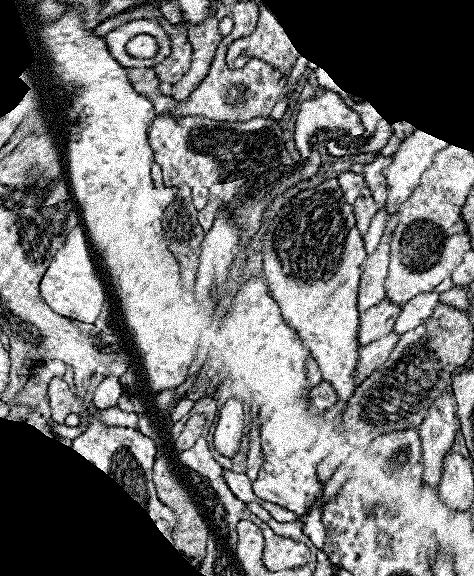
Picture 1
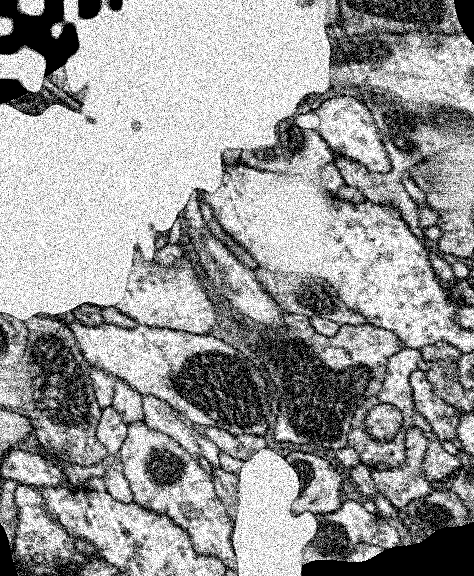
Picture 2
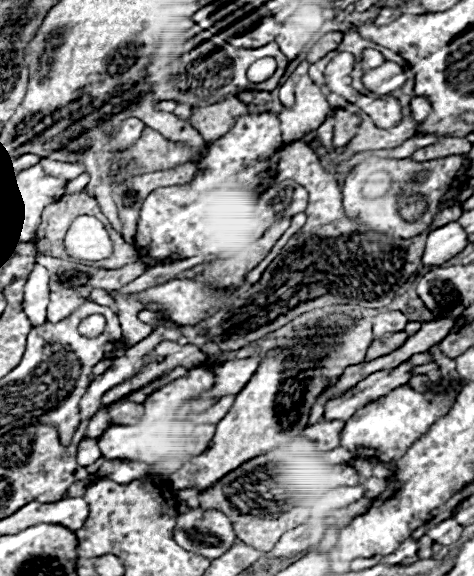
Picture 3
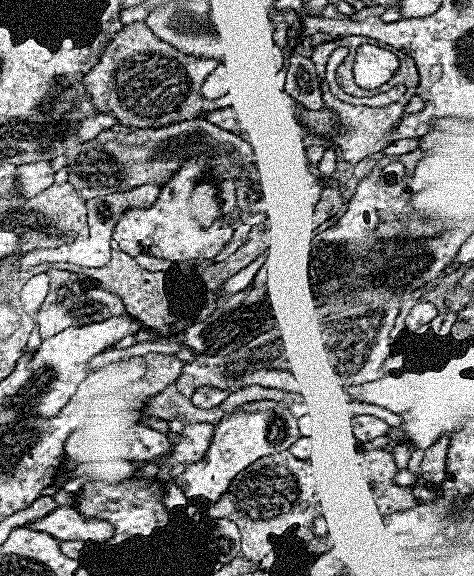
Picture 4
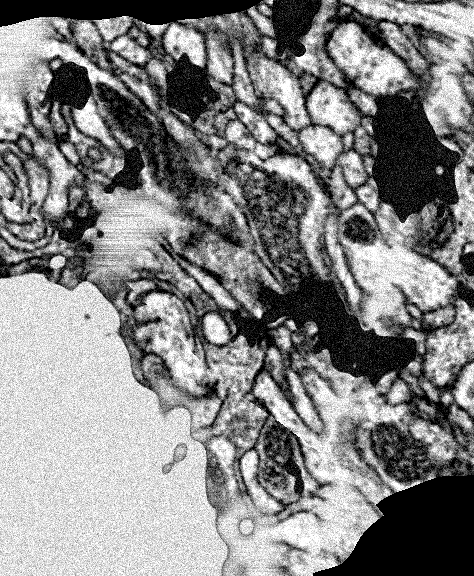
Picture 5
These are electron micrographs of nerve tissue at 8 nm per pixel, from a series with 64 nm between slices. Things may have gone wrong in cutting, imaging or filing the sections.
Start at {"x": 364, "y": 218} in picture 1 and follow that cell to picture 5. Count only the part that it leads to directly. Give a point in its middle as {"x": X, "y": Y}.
{"x": 258, "y": 125}

